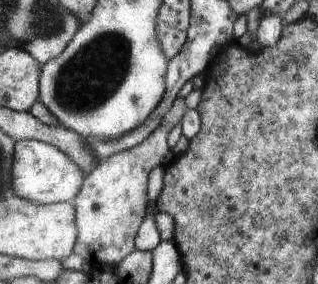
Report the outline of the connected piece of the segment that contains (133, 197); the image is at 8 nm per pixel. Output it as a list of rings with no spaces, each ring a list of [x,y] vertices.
[[[184,98],[175,99],[160,125],[144,141],[112,154],[85,176],[83,187],[73,201],[78,227],[74,253],[85,258],[94,268],[117,266],[135,251],[135,237],[149,207],[149,174],[163,163],[163,159],[171,151],[168,134],[176,124],[181,123],[186,111]]]

